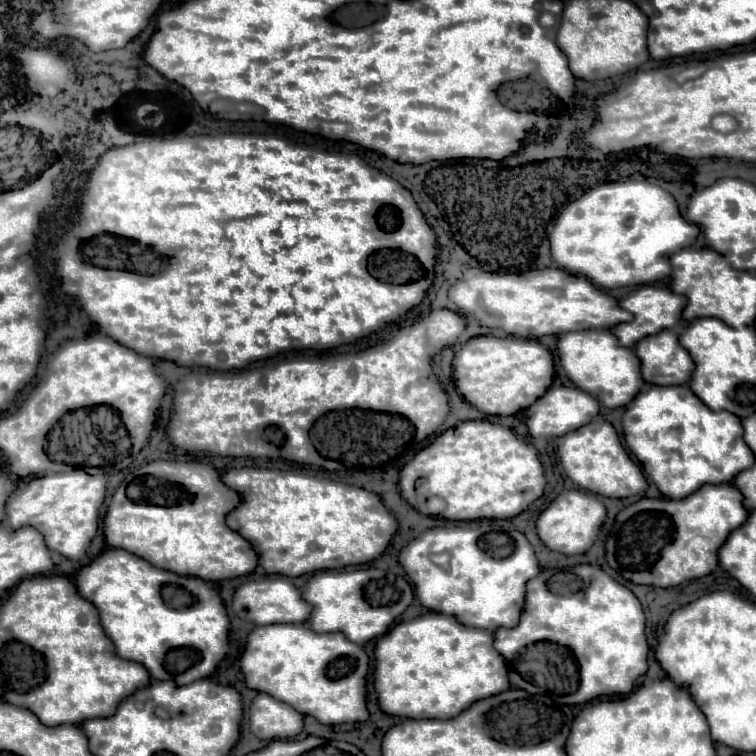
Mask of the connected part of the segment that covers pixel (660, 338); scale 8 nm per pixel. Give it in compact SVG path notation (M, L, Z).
M664 329L656 335L644 337L634 345L638 359L642 361L642 377L650 385L686 385L694 371L690 353L678 343L678 335L672 329Z

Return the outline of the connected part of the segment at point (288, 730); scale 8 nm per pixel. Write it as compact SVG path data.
M258 693L250 705L250 731L258 739L288 739L302 731L302 713L290 705Z

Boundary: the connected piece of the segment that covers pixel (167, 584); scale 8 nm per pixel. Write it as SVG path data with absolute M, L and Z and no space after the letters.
M106 549L92 563L84 565L74 577L78 593L88 601L94 601L94 607L100 611L102 627L106 635L114 641L120 657L128 661L138 661L146 665L152 679L158 681L176 681L176 685L188 685L196 679L208 677L220 659L228 651L228 613L216 589L198 577L182 577L172 571L158 569L148 561L124 551L124 549Z

